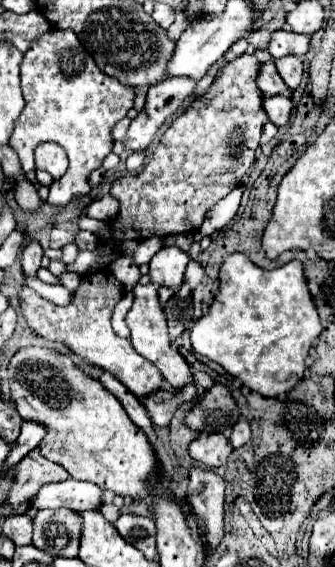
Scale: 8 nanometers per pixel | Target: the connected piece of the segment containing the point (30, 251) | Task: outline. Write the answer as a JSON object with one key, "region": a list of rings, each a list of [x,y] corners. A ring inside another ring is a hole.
{"region":[[[28,240],[24,252],[22,252],[22,268],[24,268],[24,274],[30,276],[30,278],[36,278],[36,272],[40,268],[40,260],[42,260],[42,248],[36,240]]]}

